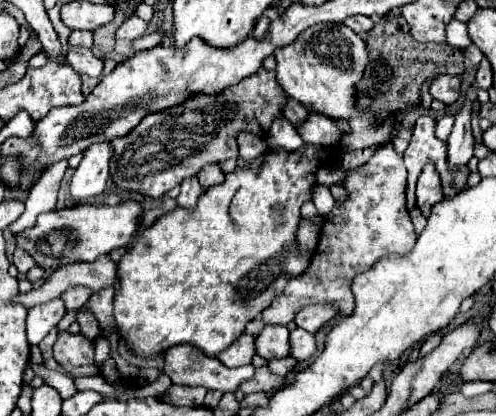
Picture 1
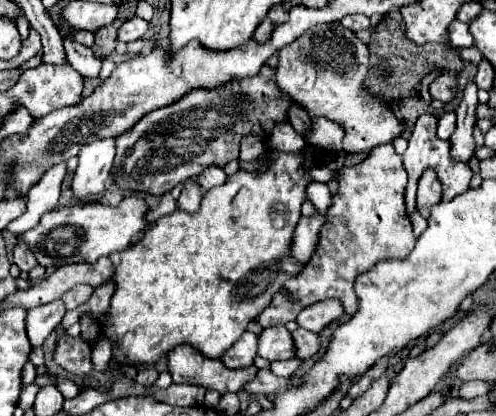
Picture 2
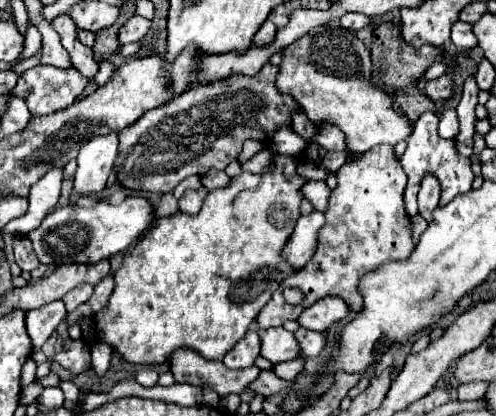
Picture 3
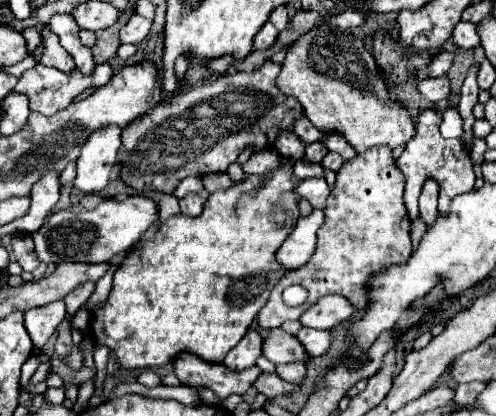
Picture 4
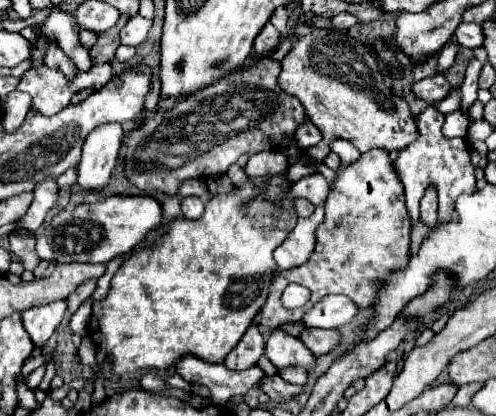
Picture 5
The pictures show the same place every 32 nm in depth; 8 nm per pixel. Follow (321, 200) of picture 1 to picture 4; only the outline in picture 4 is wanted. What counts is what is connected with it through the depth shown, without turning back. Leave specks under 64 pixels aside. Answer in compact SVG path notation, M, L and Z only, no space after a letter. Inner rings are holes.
M322 176L320 178L306 178L296 186L294 192L300 198L306 198L314 208L324 208L326 198L330 194L330 186L326 184L326 180Z

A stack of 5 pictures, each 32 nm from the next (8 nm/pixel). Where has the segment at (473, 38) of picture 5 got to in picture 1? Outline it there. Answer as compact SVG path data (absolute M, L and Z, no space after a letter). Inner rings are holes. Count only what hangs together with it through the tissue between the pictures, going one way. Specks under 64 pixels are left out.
M452 20L448 24L448 30L446 30L446 42L452 46L452 48L468 48L472 44L470 36L468 36L468 30L466 30L466 24L464 22L458 22L458 20Z

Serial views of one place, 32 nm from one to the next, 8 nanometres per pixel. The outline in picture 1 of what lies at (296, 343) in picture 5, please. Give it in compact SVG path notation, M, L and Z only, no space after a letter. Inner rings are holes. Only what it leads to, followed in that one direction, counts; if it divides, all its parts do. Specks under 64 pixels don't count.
M264 326L256 336L256 352L266 360L290 356L290 332L286 326Z

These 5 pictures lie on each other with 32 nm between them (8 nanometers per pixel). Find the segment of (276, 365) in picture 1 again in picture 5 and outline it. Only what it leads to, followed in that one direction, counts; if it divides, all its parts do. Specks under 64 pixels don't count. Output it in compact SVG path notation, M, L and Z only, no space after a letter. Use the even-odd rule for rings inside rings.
M284 368L284 372L278 370L278 374L290 382L290 384L298 384L298 386L304 386L308 382L308 374L304 372L304 368Z

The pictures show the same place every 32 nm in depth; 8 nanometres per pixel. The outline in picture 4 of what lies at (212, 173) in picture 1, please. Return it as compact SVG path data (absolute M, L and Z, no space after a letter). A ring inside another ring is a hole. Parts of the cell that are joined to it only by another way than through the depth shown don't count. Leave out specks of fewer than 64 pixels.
M226 172L224 174L212 174L212 176L206 176L204 178L204 186L212 194L212 192L218 192L218 190L230 188L232 186L232 180L230 180L230 176Z

